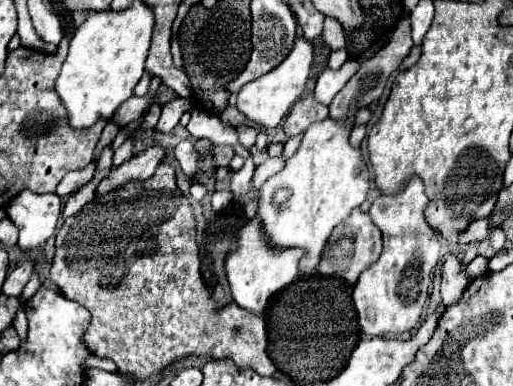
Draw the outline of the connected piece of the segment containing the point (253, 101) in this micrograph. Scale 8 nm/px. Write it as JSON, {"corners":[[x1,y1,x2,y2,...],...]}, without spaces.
{"corners":[[296,39,294,49,290,51,290,55,270,73,246,83,240,91,238,91,238,99,236,99,236,107,238,111,250,121,256,123,264,129,274,129,282,123,282,119,286,117,286,113,292,109,292,105,300,99,306,79,310,75,310,65,312,65,312,45,308,39]]}

